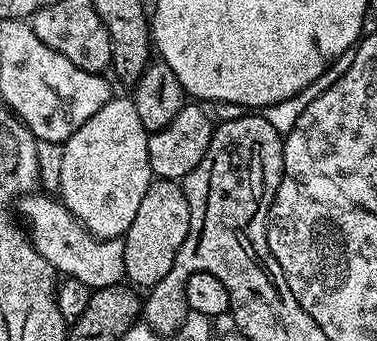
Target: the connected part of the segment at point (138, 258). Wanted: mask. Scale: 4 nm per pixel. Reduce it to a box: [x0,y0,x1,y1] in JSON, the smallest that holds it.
[123,179,189,289]

